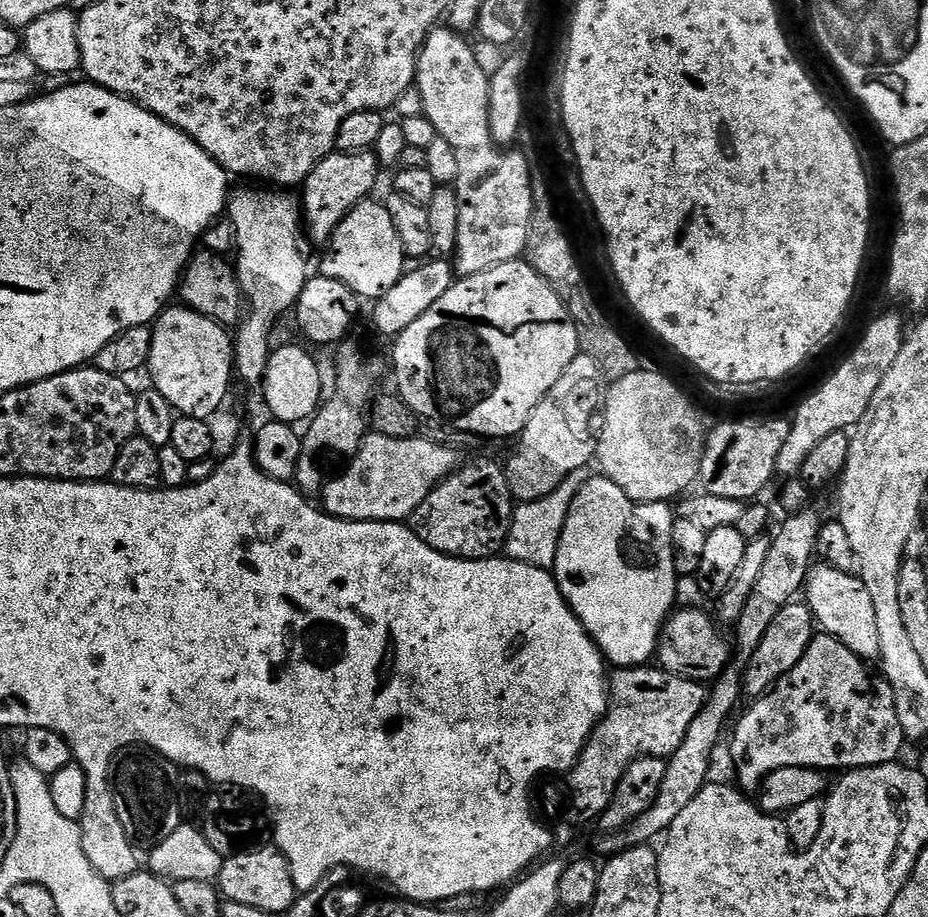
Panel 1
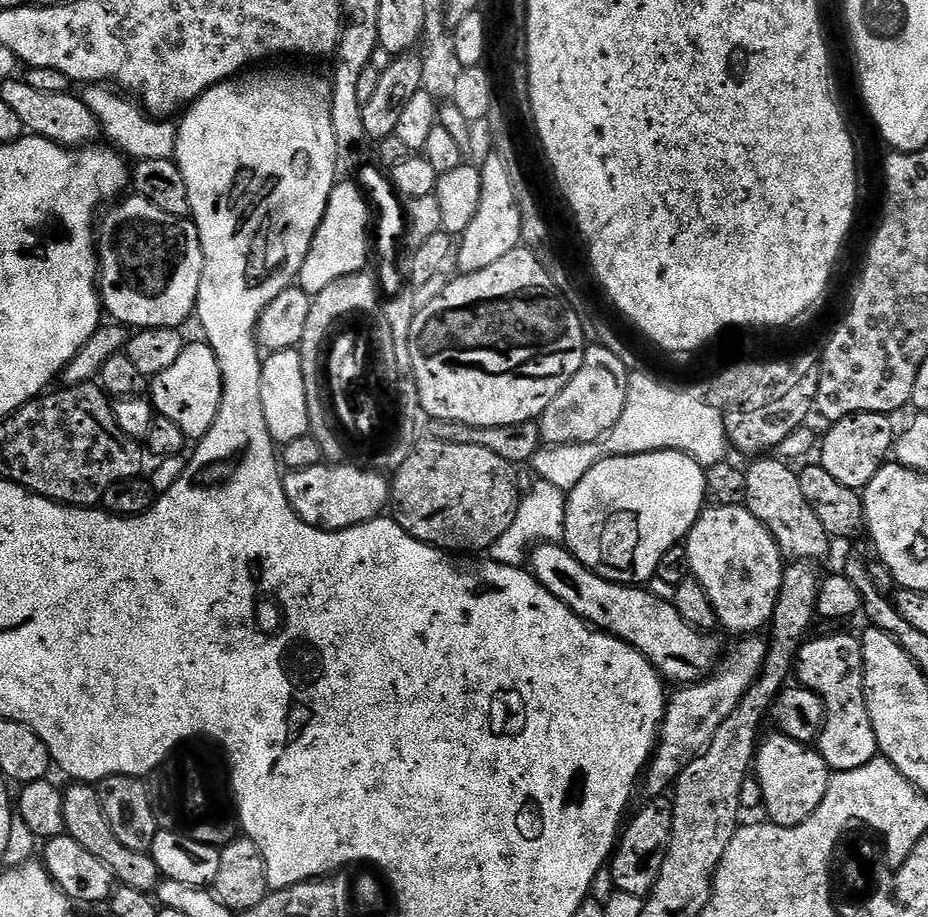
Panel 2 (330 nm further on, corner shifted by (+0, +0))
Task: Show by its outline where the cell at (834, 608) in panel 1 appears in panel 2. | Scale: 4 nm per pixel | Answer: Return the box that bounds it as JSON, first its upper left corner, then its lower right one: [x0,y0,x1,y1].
[744,454,830,562]

